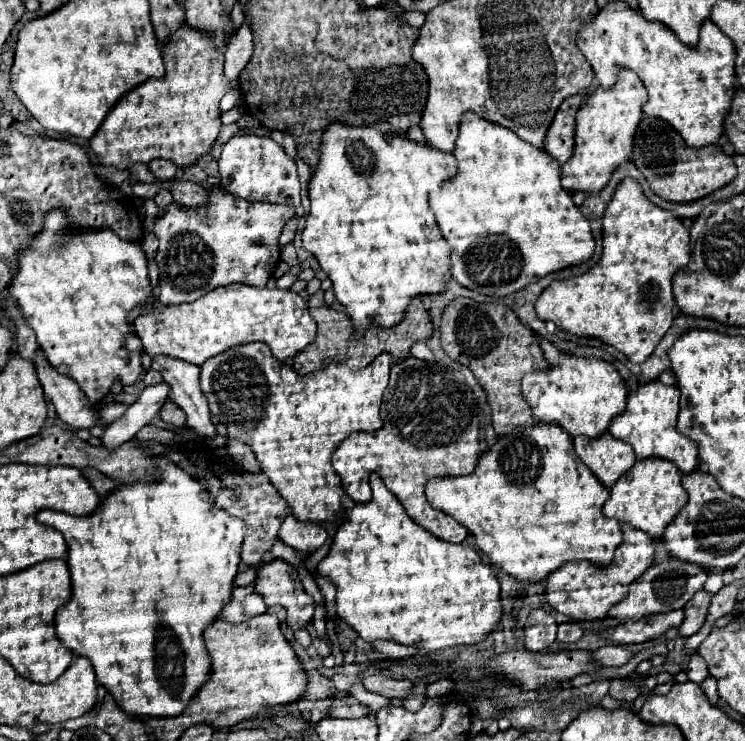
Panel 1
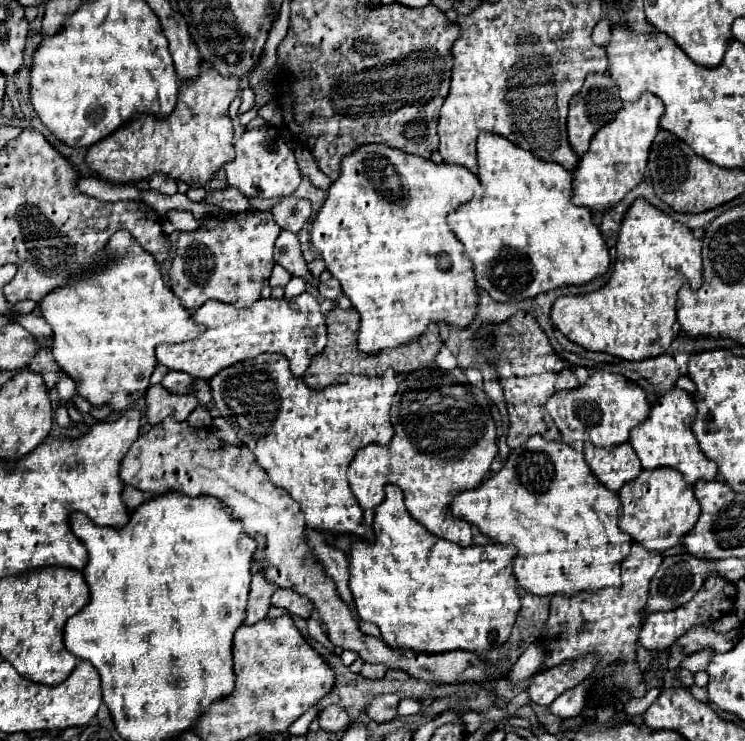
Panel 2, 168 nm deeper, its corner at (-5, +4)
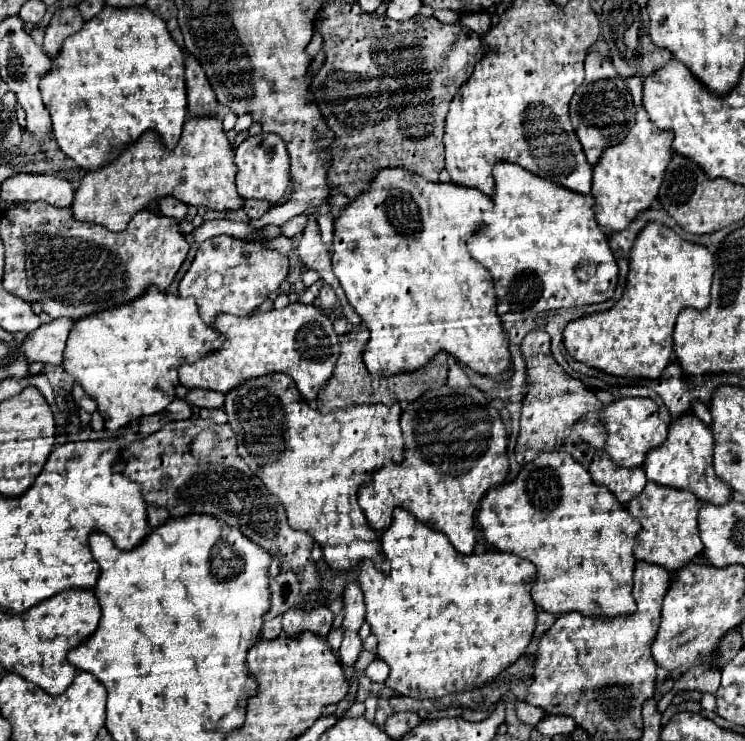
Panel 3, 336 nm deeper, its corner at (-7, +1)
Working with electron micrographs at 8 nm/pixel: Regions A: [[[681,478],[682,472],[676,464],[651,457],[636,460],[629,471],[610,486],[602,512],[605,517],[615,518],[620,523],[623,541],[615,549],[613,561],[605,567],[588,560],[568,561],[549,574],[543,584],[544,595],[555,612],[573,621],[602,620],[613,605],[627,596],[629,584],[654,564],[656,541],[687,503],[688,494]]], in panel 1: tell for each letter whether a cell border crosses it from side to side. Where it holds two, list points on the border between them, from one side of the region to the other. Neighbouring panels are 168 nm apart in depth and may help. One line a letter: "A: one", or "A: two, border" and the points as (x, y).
A: two, border (620, 523), (628, 522), (645, 531), (656, 540)

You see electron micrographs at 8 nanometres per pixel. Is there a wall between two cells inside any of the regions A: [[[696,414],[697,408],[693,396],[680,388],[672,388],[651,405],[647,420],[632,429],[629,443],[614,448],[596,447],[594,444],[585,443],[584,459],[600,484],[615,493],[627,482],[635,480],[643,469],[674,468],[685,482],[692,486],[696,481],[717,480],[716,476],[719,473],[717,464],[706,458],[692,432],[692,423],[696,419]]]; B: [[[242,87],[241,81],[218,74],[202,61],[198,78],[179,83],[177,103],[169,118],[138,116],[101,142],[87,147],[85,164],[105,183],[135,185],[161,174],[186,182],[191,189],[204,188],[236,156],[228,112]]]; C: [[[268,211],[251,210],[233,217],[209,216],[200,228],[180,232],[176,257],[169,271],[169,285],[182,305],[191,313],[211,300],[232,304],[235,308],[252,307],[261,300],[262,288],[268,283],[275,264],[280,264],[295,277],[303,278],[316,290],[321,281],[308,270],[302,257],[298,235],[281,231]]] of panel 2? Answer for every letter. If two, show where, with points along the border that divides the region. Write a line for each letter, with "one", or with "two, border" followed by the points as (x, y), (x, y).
A: two, border (628, 443), (635, 452), (642, 469)
B: one
C: two, border (281, 231), (273, 245), (272, 257), (276, 263)

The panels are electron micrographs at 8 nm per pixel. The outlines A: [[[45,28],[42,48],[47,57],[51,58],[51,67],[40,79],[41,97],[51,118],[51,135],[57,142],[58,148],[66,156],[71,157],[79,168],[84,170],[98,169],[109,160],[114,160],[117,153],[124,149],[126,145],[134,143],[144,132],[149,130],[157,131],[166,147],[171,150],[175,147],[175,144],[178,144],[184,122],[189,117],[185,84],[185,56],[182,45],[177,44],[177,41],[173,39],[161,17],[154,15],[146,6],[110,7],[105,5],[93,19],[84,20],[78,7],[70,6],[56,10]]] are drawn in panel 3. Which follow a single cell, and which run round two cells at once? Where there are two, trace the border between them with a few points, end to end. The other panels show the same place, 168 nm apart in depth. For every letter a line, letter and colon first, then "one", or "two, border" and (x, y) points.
A: two, border (85, 20), (76, 32), (68, 36), (61, 43), (61, 47), (51, 58)

